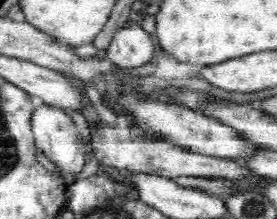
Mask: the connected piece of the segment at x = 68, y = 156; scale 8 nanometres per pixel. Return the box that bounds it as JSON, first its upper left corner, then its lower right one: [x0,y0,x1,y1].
[32,104,86,185]

